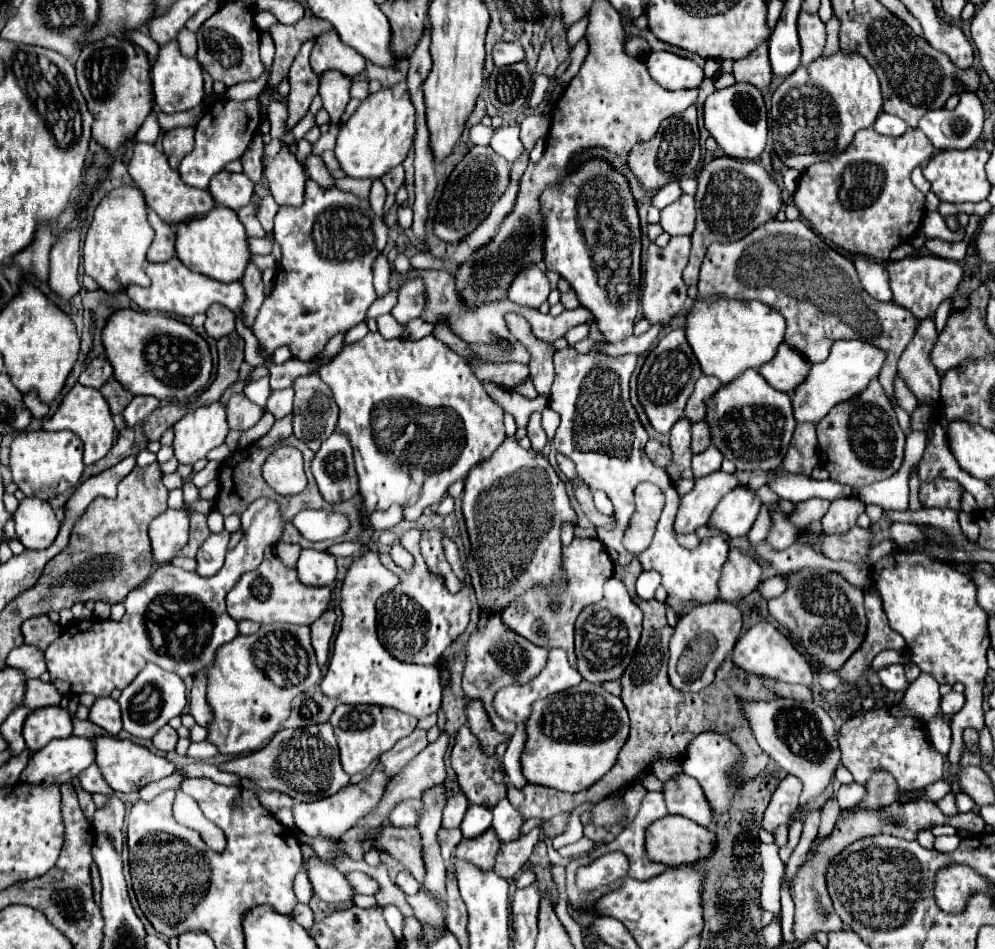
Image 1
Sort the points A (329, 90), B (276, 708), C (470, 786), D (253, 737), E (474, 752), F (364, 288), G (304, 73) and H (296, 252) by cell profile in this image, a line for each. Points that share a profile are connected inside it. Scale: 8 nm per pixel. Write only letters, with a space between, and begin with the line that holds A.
A
B D
C E
F H
G

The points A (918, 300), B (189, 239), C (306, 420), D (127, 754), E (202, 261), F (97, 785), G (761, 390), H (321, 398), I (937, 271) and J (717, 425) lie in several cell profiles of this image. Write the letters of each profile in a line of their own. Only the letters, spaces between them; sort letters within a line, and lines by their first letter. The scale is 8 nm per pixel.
A I
B E
C H
D
F
G J

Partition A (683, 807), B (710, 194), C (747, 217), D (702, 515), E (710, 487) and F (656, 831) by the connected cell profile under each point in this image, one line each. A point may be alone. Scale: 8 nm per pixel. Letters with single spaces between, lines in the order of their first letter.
A
B C
D E
F

